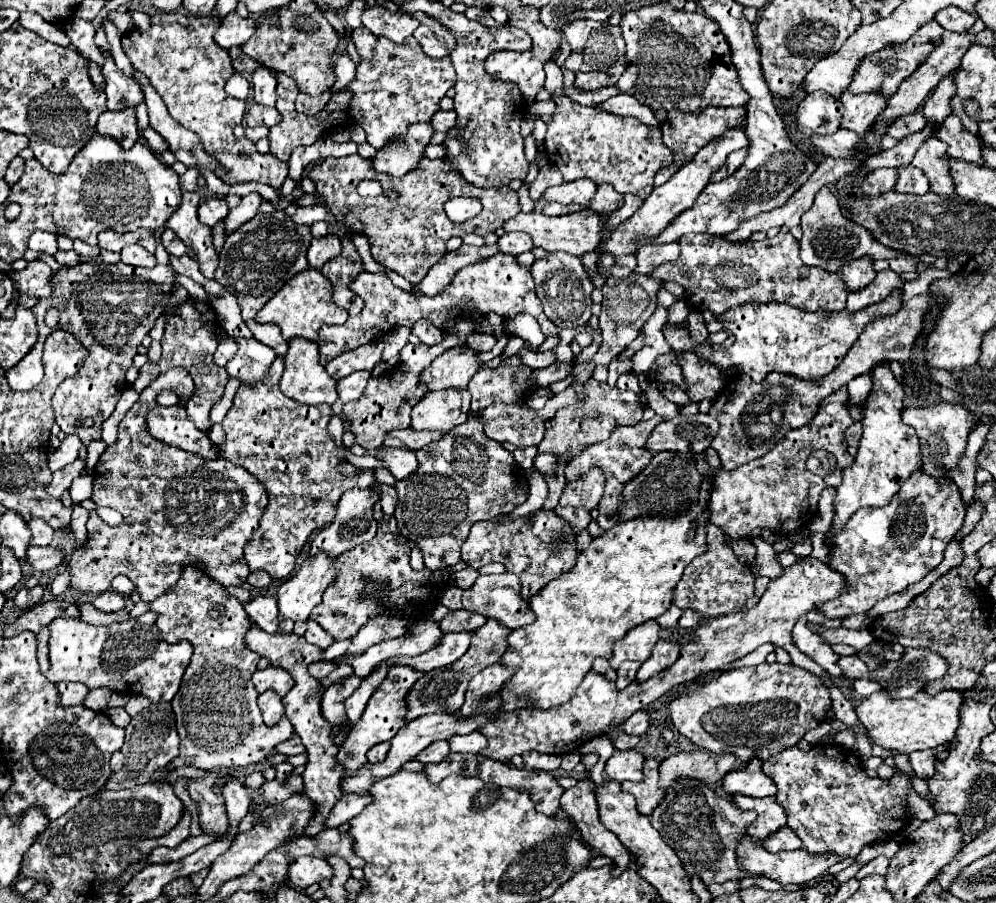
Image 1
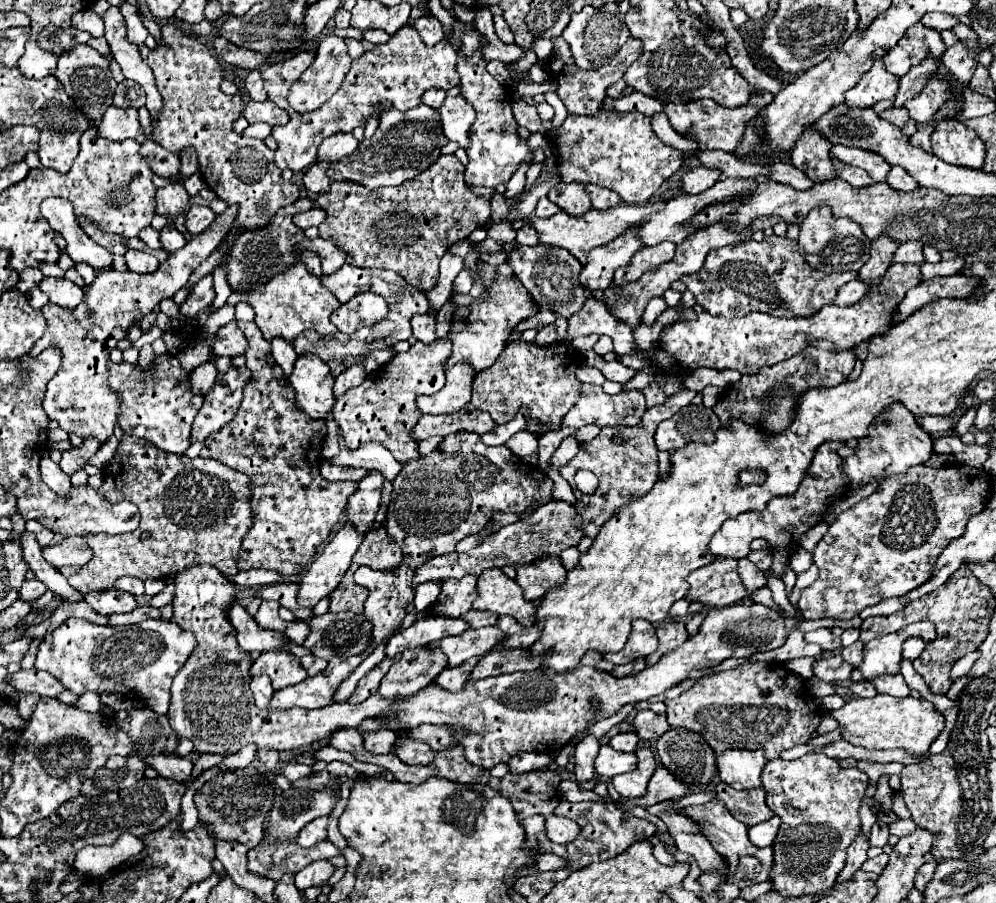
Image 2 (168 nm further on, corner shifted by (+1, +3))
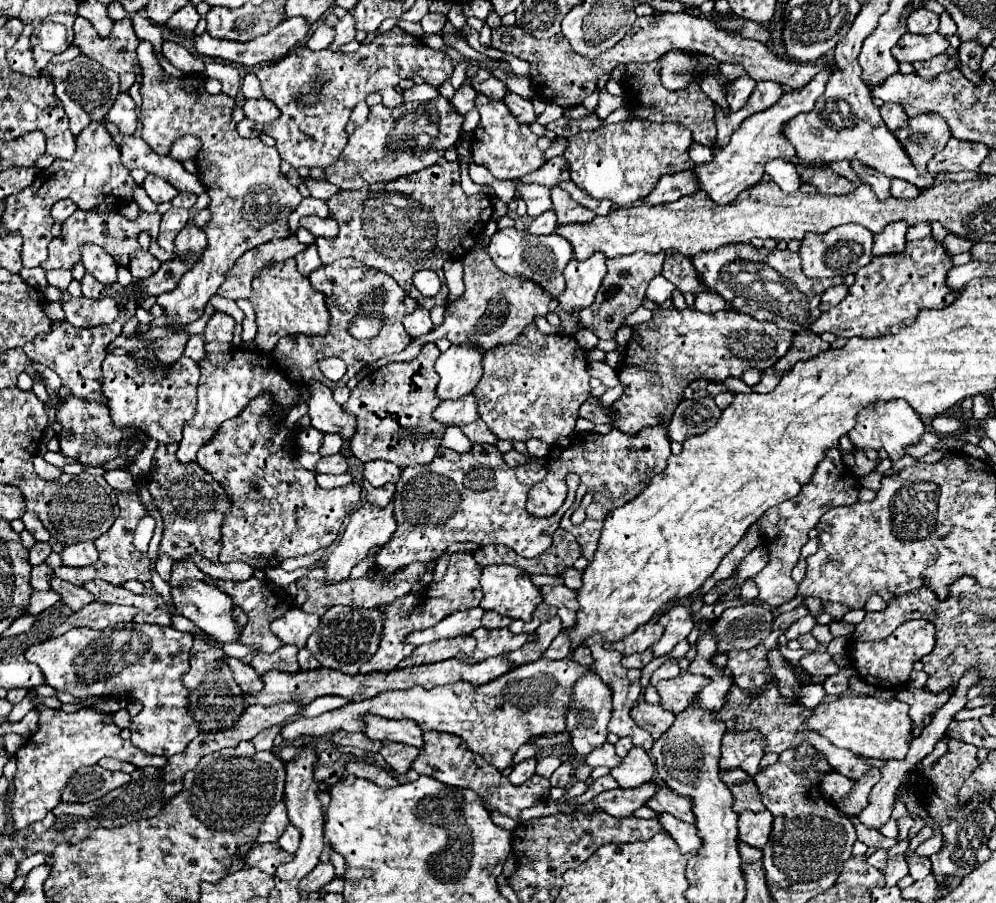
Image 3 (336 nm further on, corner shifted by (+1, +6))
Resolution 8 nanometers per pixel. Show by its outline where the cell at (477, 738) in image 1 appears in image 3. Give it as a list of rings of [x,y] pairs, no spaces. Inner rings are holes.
[[[366,716],[366,734],[372,740],[394,740],[410,746],[424,746],[424,732],[416,722],[408,720],[388,720],[380,716]]]

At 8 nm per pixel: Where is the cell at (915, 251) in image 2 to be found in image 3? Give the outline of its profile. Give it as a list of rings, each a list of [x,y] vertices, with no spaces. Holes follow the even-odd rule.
[[[926,222],[924,224],[916,224],[916,226],[910,226],[908,228],[908,234],[906,234],[908,240],[922,240],[926,236],[930,236],[930,226]]]

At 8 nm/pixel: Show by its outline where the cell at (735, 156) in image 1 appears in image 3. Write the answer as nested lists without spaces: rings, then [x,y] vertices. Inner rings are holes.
[[[684,170],[680,174],[668,174],[664,178],[660,178],[660,182],[656,184],[656,190],[646,198],[648,204],[668,204],[668,202],[676,202],[678,198],[686,196],[686,194],[694,194],[698,192],[700,184],[696,182],[696,174],[694,170]]]

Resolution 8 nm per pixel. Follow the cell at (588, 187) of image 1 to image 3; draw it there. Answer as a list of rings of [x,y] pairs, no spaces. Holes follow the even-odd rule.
[[[560,186],[552,188],[552,204],[554,204],[554,212],[556,212],[560,224],[590,222],[596,216],[592,210],[580,206],[576,200],[572,200],[572,196],[566,190],[562,190]]]

